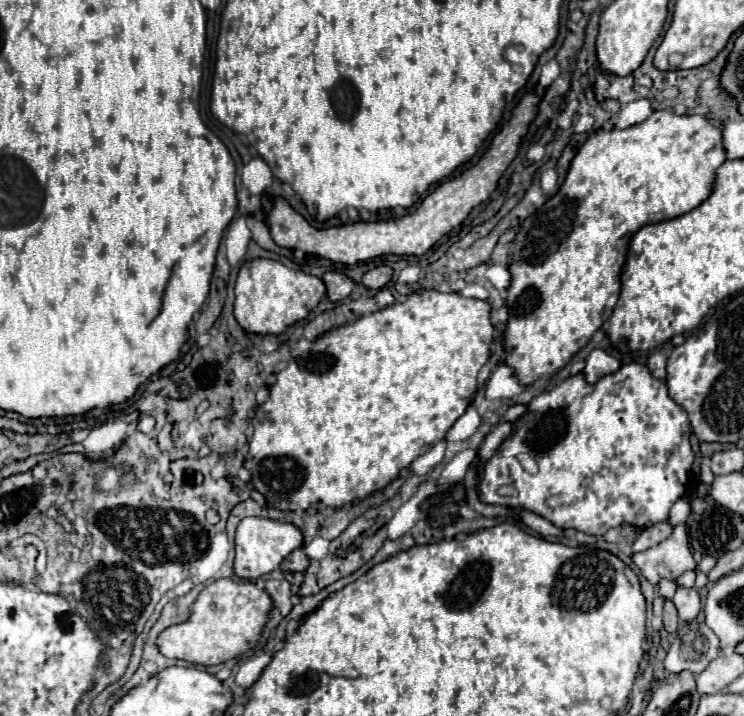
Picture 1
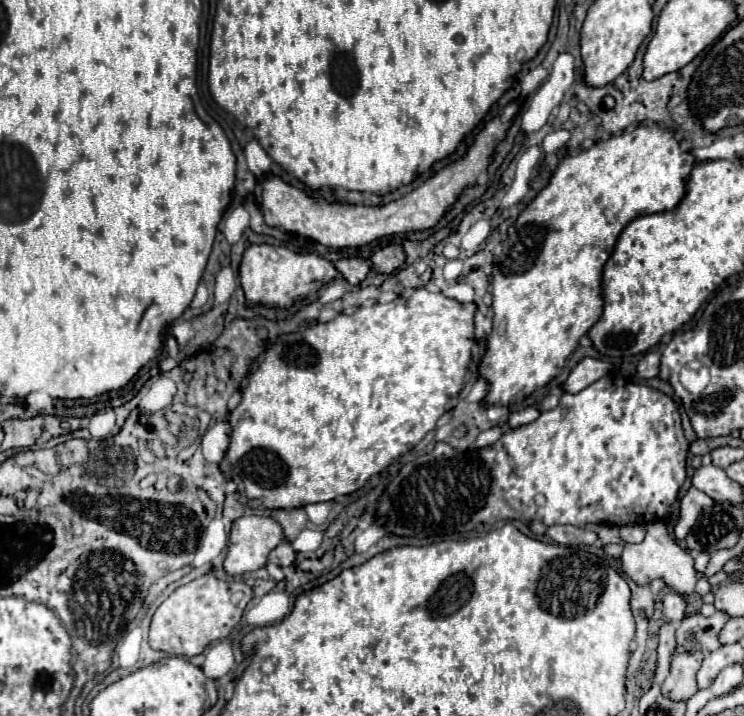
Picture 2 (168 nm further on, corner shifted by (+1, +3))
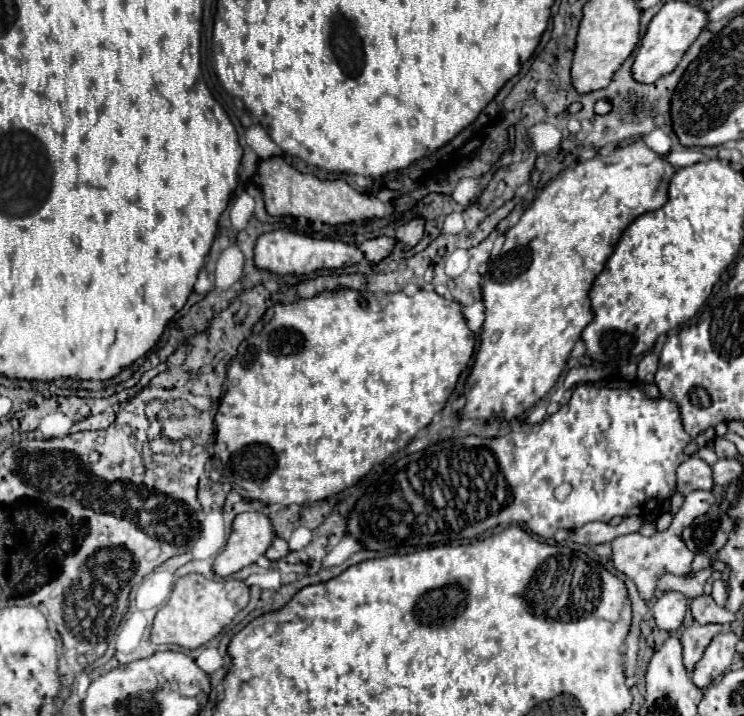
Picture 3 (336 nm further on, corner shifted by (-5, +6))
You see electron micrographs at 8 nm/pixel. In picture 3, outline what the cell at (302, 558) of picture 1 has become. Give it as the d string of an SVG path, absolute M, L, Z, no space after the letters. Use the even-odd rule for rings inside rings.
M275 538L273 544L269 546L269 550L265 552L265 556L267 556L269 560L273 560L273 562L281 560L281 558L287 556L287 554L289 554L289 544L287 544L283 538Z

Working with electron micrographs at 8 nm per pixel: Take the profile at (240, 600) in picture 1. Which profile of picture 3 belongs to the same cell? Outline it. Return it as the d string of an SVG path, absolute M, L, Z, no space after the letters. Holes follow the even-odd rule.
M187 574L177 580L169 602L157 612L151 630L153 644L175 644L181 648L201 648L213 640L249 604L249 586L241 580L211 580L201 574Z

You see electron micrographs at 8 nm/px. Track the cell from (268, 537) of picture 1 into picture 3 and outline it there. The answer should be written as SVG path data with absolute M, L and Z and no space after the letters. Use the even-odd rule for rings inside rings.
M243 512L233 520L231 536L225 550L217 556L213 570L227 578L245 566L255 564L275 540L275 530L263 512Z

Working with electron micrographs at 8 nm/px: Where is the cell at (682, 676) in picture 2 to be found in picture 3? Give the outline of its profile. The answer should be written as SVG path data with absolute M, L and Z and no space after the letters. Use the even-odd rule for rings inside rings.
M693 624L683 630L683 634L681 634L683 662L689 672L693 672L695 664L703 658L703 652L711 644L711 640L725 630L727 630L727 626L717 626L717 624L705 624L705 626Z

